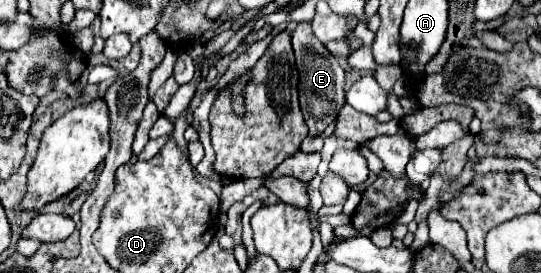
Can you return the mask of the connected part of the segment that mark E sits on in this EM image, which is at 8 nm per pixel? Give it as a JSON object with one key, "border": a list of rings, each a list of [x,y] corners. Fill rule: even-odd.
{"border":[[[310,21],[298,23],[298,27],[292,33],[292,47],[296,55],[296,67],[300,71],[300,109],[306,119],[306,125],[310,129],[310,137],[318,137],[324,133],[324,129],[336,119],[338,111],[344,105],[344,81],[346,73],[336,61],[336,57],[326,49],[320,39],[316,39],[312,31]]]}

